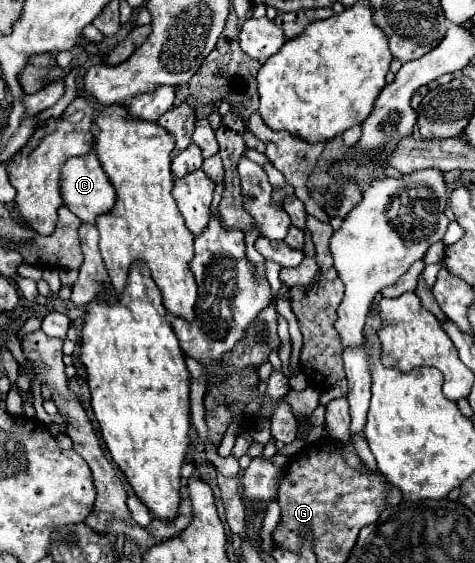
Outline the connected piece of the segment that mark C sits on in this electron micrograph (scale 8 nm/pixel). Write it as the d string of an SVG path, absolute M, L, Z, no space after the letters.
M90 152L90 156L82 158L70 158L62 168L62 198L64 204L84 222L84 224L96 224L96 218L102 214L108 214L114 208L116 192L110 184L106 172L102 170L100 160L96 154Z

